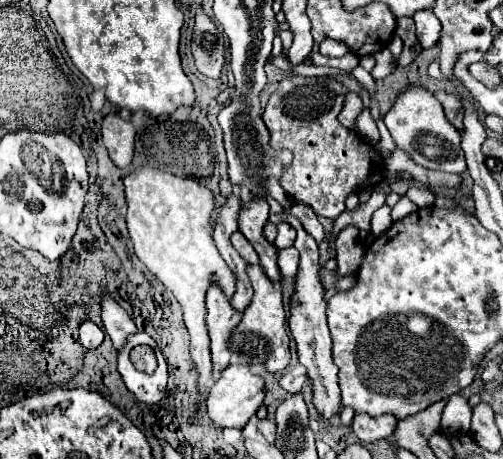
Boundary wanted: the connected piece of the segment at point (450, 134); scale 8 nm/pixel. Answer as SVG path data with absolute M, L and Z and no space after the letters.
M411 86L407 92L403 92L391 106L391 110L385 114L385 124L399 148L411 154L411 158L429 168L429 170L443 170L461 174L467 170L465 154L461 150L461 132L453 128L453 124L445 118L441 104L435 100L431 92L427 92L421 86Z

